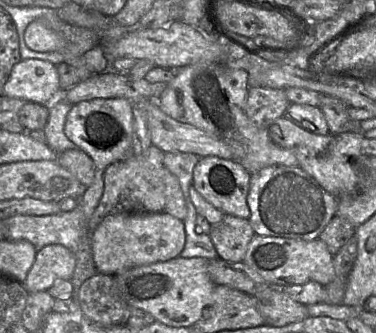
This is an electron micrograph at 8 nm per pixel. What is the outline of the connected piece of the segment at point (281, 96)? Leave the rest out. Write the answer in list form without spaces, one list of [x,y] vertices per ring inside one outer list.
[[[264,87],[249,88],[246,99],[246,115],[259,128],[267,129],[282,117],[290,102],[285,89]]]

